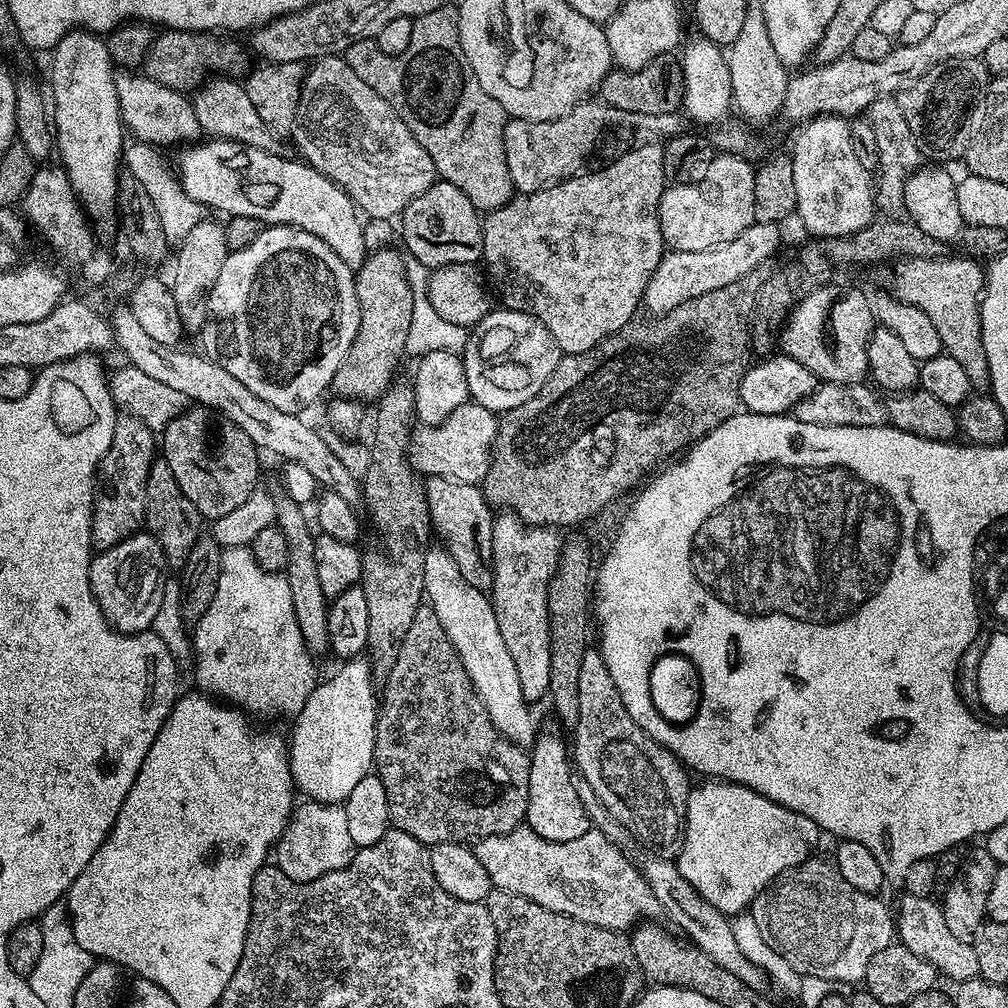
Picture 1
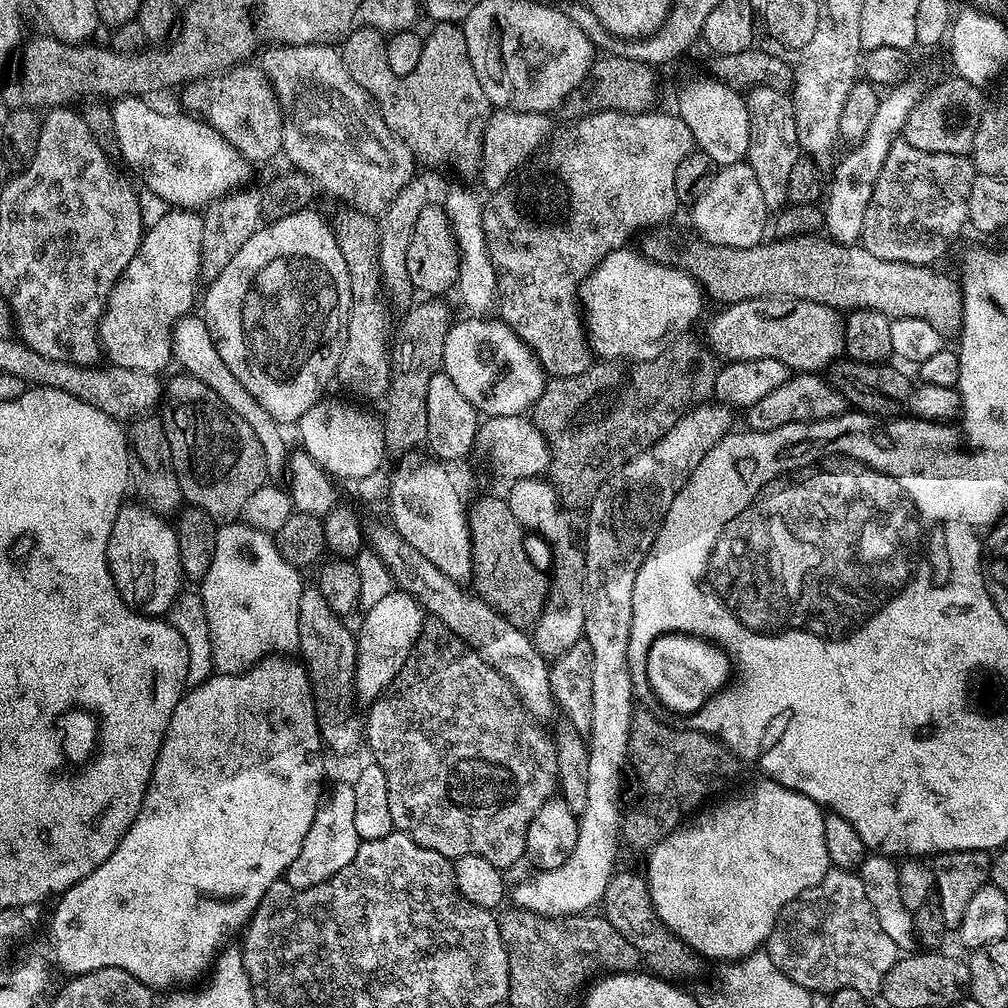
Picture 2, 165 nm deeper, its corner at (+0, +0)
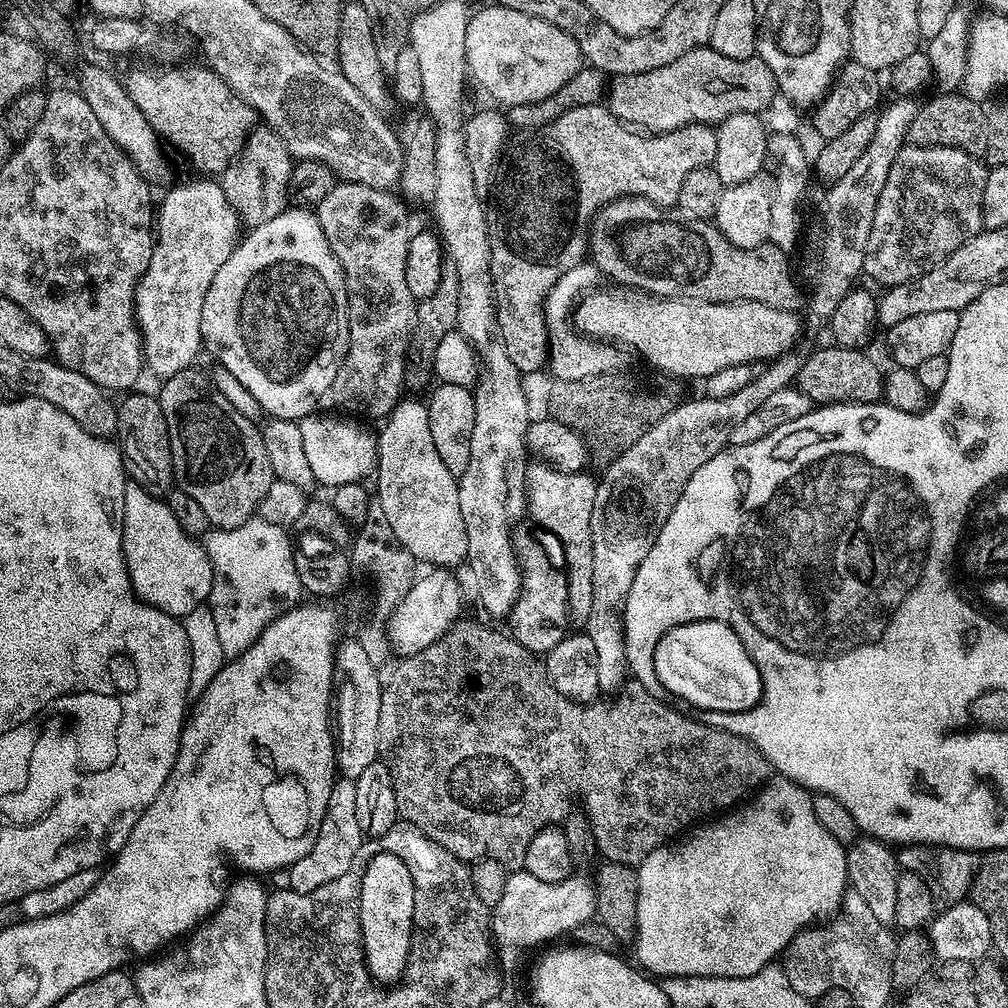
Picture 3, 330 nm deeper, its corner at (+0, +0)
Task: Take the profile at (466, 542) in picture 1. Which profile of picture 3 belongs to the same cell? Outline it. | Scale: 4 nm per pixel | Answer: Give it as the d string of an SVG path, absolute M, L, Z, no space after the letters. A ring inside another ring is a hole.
M517 527L514 533L516 558L520 562L520 594L512 608L510 635L526 650L547 654L570 632L568 573L548 557L547 550L532 537L531 530L524 527Z

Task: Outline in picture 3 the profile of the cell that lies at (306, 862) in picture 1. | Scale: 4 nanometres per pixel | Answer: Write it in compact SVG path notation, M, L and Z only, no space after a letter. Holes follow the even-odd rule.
M337 779L330 790L330 802L326 806L326 814L322 818L322 826L318 830L318 838L310 850L292 867L287 869L288 888L298 894L310 894L310 890L318 890L318 886L326 886L326 882L334 882L334 878L342 878L351 870L354 854L357 853L361 841L365 839L358 826L358 790L355 780Z

